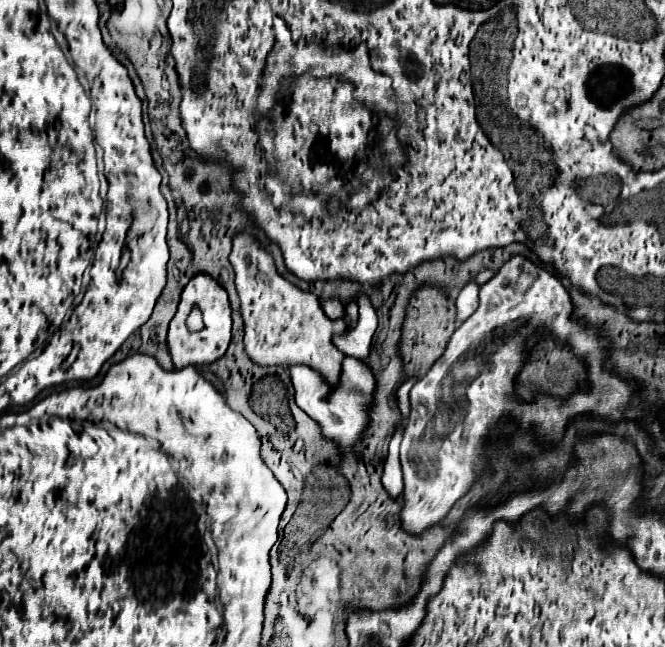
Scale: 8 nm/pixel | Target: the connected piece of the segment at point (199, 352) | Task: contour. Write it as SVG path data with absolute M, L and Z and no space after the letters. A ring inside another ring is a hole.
M207 274L193 276L181 294L179 310L177 310L175 318L171 320L169 336L167 336L167 344L169 344L169 352L171 352L175 368L211 364L225 354L229 342L231 342L231 308L229 308L227 292L219 286L217 280L213 280ZM193 306L197 306L203 316L203 330L199 330L199 332L189 332L189 328L185 324Z

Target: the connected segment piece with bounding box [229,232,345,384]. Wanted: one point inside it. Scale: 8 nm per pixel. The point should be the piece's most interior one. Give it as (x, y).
(284, 326)

